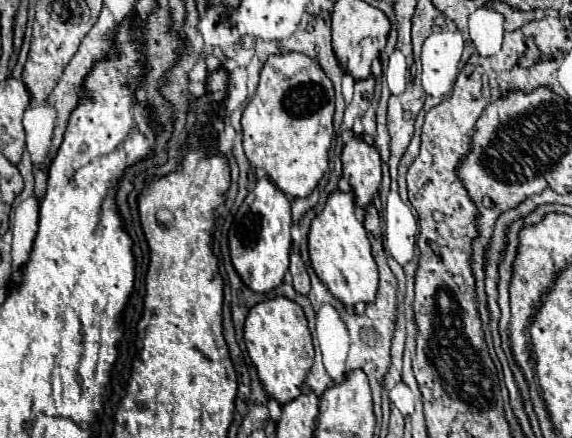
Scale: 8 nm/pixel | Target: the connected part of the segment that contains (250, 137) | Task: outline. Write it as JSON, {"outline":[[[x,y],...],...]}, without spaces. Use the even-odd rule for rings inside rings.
{"outline":[[[278,54],[268,56],[262,72],[260,84],[254,98],[248,102],[242,114],[244,132],[244,152],[252,168],[260,168],[272,180],[272,184],[292,198],[306,198],[318,186],[320,178],[328,170],[328,152],[334,136],[332,128],[334,116],[334,86],[322,68],[304,54]]]}

